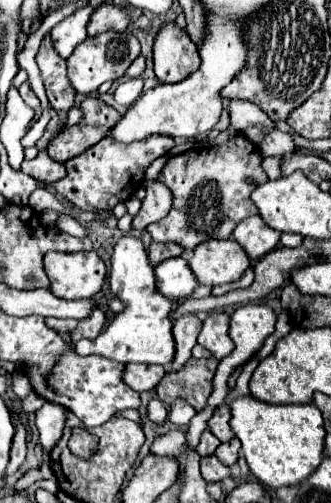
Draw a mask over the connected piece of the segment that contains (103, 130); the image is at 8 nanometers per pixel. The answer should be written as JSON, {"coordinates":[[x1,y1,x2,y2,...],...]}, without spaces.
{"coordinates":[[88,97,82,101,80,109,84,119,78,125,62,129,62,133,50,143,50,157,58,163,66,163,96,145,120,121,120,113,100,99]]}

